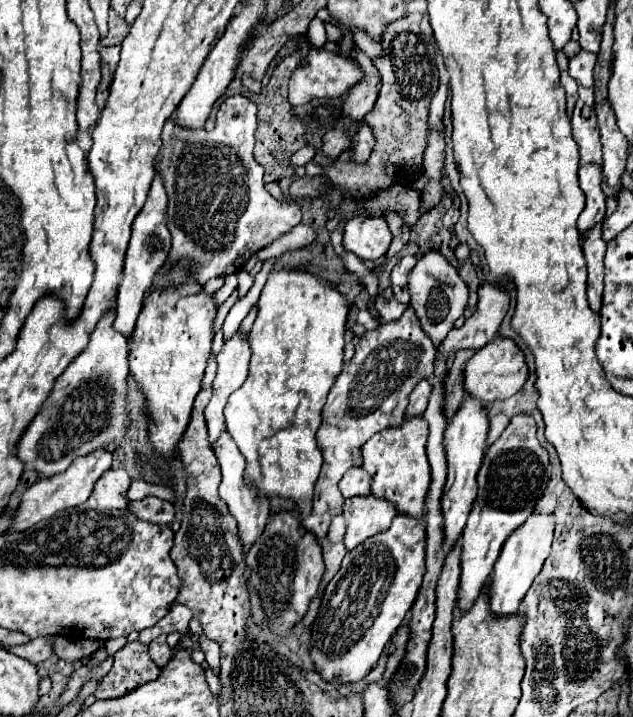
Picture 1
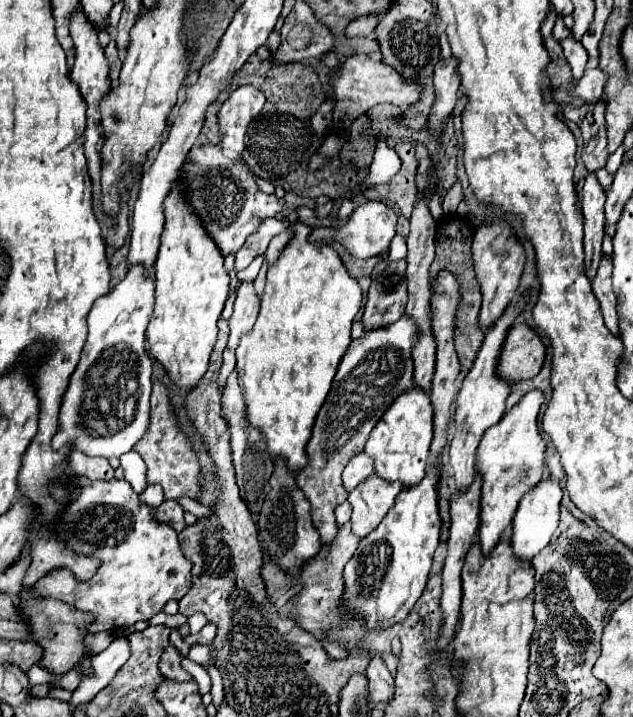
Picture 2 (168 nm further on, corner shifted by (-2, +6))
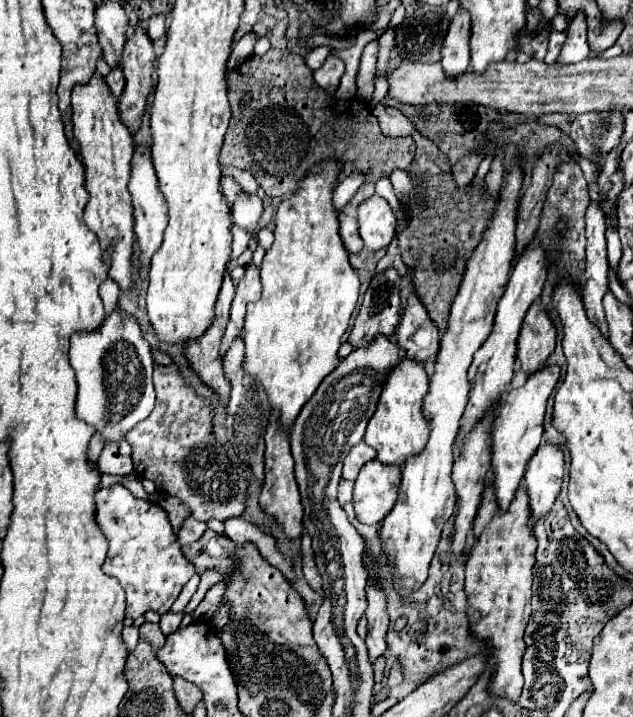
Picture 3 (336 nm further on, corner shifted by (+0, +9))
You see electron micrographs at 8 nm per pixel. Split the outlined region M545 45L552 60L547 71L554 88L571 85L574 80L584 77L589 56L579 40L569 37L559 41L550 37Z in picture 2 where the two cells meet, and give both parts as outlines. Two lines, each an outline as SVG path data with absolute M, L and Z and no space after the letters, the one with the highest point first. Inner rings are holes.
M550 37L545 40L546 48L549 50L552 60L551 66L548 68L548 75L553 82L554 88L571 85L574 81L570 64L568 64L559 40Z
M574 37L562 39L559 43L568 64L570 64L574 80L582 79L589 58L588 52L582 46L582 43L575 40Z

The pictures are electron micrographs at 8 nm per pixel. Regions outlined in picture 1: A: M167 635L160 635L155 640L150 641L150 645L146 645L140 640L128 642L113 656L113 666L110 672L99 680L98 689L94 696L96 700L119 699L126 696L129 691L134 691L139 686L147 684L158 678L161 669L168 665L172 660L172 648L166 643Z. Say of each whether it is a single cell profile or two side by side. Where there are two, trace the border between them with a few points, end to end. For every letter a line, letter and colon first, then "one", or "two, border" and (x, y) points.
A: two, border (149, 645), (148, 655), (160, 669)

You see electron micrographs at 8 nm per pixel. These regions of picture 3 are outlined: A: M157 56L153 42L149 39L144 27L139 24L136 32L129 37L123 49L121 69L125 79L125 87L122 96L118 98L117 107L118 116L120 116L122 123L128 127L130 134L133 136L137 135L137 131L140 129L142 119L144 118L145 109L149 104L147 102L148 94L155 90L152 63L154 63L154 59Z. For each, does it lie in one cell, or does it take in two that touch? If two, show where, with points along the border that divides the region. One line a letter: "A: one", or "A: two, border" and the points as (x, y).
A: one

